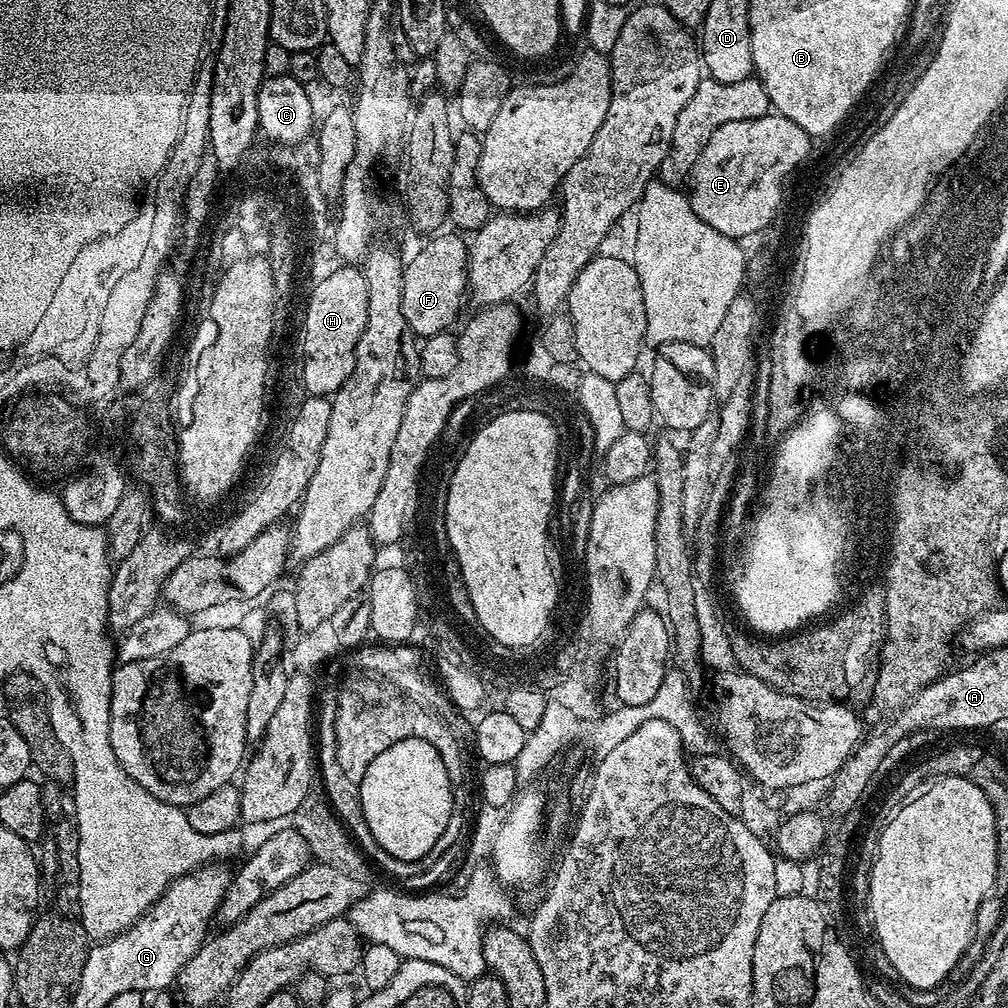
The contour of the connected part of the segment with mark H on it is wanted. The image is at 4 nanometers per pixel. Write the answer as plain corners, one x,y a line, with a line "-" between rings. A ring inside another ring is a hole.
352,268
338,271
316,290
309,308
307,327
307,368
305,379
311,389
310,396
336,395
336,392
350,378
356,361
358,338
366,324
366,281

